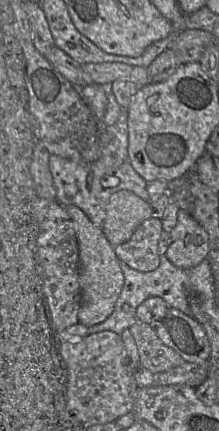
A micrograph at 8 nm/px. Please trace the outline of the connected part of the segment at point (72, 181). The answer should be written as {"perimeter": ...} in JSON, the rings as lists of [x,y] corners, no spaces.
{"perimeter":[[[105,87],[108,99],[107,110],[102,121],[103,126],[114,127],[113,139],[102,147],[101,157],[92,163],[84,163],[60,156],[51,155],[50,170],[57,189],[56,200],[63,206],[74,205],[85,212],[89,219],[102,228],[106,208],[111,195],[119,190],[128,190],[146,202],[150,202],[145,181],[132,167],[128,157],[128,113],[117,103],[110,87]]]}

